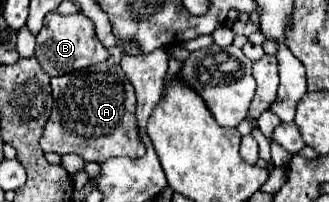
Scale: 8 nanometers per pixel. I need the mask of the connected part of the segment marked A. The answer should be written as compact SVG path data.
M112 47L112 55L108 61L72 71L60 77L52 77L52 95L54 107L52 115L44 127L44 135L40 139L40 147L48 153L76 153L84 161L104 163L108 157L126 155L126 157L142 157L146 153L144 145L138 137L136 125L136 97L134 87L126 79L120 67L122 49Z

